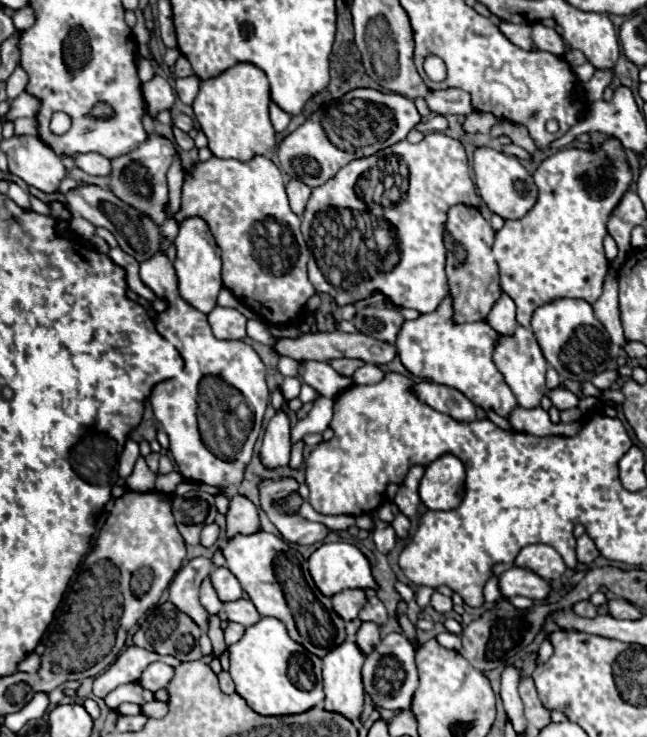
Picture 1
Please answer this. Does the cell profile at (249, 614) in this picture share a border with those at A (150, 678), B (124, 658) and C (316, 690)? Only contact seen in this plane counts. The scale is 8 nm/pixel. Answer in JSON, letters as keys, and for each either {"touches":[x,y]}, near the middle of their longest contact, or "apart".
{"A":"apart","B":"apart","C":{"touches":[255,623]}}

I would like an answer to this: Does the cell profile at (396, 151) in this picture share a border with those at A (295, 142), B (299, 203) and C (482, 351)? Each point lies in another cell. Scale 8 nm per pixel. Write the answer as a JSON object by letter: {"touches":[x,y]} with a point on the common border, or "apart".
{"A":{"touches":[358,158]},"B":{"touches":[306,204]},"C":{"touches":[437,307]}}

